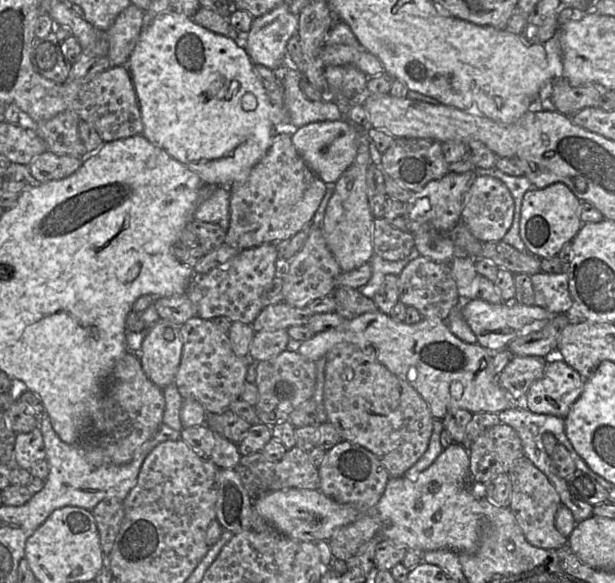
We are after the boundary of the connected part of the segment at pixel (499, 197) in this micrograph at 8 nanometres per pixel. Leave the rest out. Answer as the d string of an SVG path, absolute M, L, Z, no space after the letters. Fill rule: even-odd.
M477 176L465 194L461 222L482 243L502 241L512 226L514 213L515 202L508 187L498 178Z

